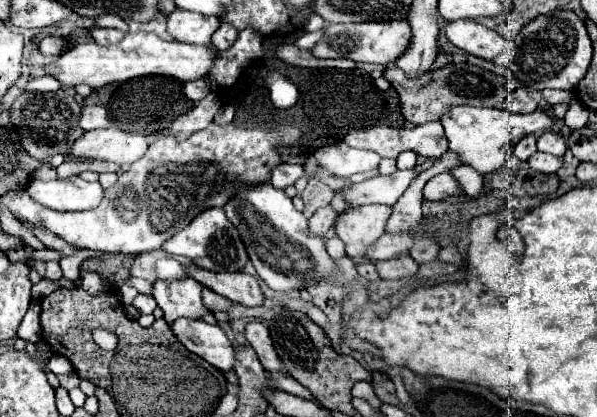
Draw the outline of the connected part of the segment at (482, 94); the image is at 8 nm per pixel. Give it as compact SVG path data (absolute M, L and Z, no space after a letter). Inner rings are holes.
M447 63L445 67L429 69L415 79L407 79L407 75L401 69L391 65L385 69L383 75L401 97L403 117L415 125L421 125L427 121L439 121L445 111L449 111L451 107L457 107L457 105L501 107L511 113L533 113L537 109L535 99L525 89L517 87L515 81L511 81L503 75L485 71L471 63Z

